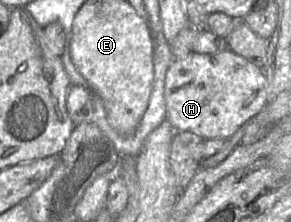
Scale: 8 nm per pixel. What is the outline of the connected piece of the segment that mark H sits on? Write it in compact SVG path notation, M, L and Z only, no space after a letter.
M230 49L216 54L201 54L191 52L183 58L175 58L169 66L164 86L164 96L166 101L166 119L170 122L176 132L190 131L203 137L204 139L229 139L246 122L255 117L267 104L267 80L263 70L244 57L236 54Z

